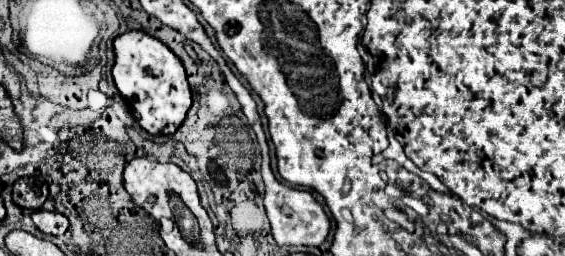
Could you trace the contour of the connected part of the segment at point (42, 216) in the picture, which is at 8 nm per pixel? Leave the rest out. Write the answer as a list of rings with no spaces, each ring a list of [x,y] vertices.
[[[36,210],[36,212],[32,212],[32,220],[34,220],[34,224],[36,224],[38,230],[42,230],[44,234],[52,234],[52,236],[64,234],[66,228],[68,228],[66,216],[58,214],[58,212]]]

